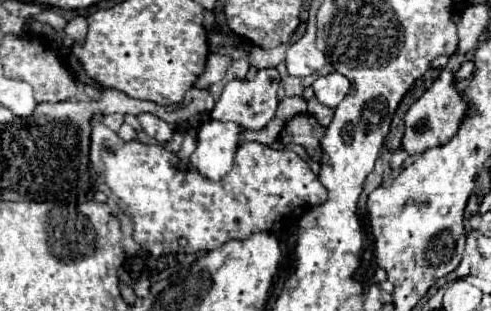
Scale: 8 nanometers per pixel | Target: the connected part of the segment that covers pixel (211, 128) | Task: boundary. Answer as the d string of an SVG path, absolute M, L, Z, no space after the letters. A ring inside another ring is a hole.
M206 121L200 127L198 147L190 155L190 165L212 181L222 179L232 169L242 131L244 127L238 123Z

